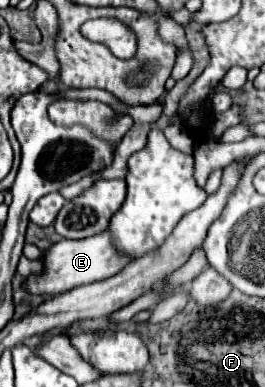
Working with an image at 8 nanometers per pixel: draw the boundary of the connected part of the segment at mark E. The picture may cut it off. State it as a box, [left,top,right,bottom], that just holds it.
[22,232,130,296]

